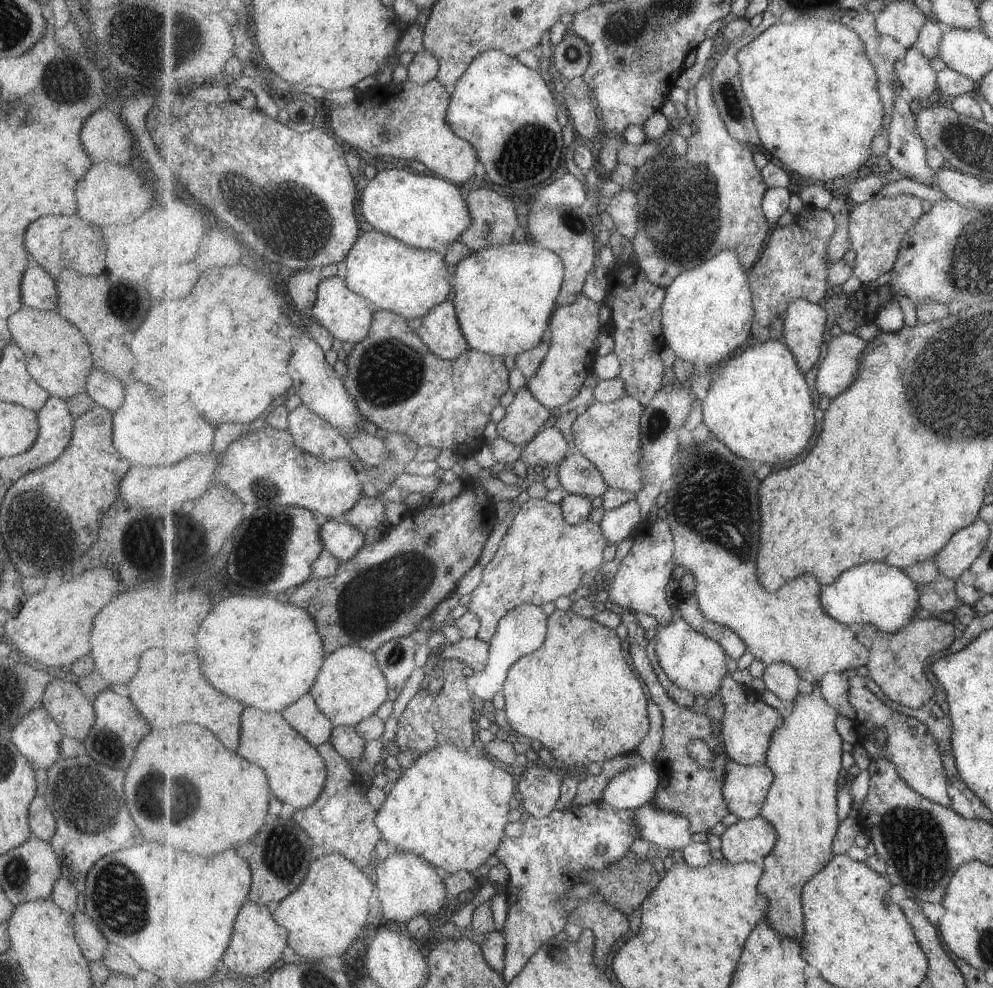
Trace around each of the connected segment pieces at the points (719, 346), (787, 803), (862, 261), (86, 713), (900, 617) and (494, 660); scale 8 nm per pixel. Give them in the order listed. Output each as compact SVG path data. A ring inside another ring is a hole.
M723 250L715 258L698 268L686 271L666 289L666 298L661 308L661 324L666 345L677 358L685 360L694 368L709 368L725 361L735 350L750 342L752 337L751 326L755 320L753 296L749 286L749 272L743 268L737 252Z
M815 685L810 694L800 694L795 703L789 705L791 713L785 718L785 724L775 728L771 738L770 752L767 752L766 763L775 774L775 781L767 796L766 803L760 816L769 820L775 826L778 833L778 844L766 857L763 864L763 879L758 890L767 896L769 910L767 917L775 930L788 938L797 938L800 942L806 932L806 917L802 904L803 890L810 883L811 878L822 872L827 864L834 860L834 843L838 829L840 828L839 816L837 816L837 780L841 774L841 758L843 758L843 738L837 732L837 710L825 700L822 694L822 686Z
M899 195L893 198L884 196L879 200L872 198L854 205L851 214L850 238L851 246L856 254L854 275L864 284L873 284L882 274L893 270L899 250L903 246L903 238L923 216L923 200L912 195Z
M53 678L44 689L41 706L65 737L83 741L95 721L92 702L75 683Z
M867 562L843 572L835 584L822 586L821 601L827 614L842 624L873 624L885 632L899 632L920 608L918 586L902 569L888 563Z
M525 604L511 610L499 624L498 632L490 644L490 660L483 674L475 674L477 686L475 694L479 694L479 702L492 701L495 694L503 693L505 682L511 666L527 654L538 650L545 642L548 634L548 617L538 605Z

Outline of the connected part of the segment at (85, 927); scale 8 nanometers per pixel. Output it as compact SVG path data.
M76 911L73 915L73 934L81 955L87 963L101 961L108 941L99 928L84 913Z

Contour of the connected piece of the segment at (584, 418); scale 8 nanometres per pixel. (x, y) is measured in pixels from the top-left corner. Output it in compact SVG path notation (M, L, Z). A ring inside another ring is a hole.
M629 394L611 403L592 402L572 425L574 451L587 456L610 487L638 494L643 488L642 417L645 407Z

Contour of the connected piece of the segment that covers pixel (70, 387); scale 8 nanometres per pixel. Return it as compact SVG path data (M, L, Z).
M22 307L6 321L12 341L23 352L28 374L49 397L65 401L85 391L87 376L94 369L89 346L77 328L57 312Z

